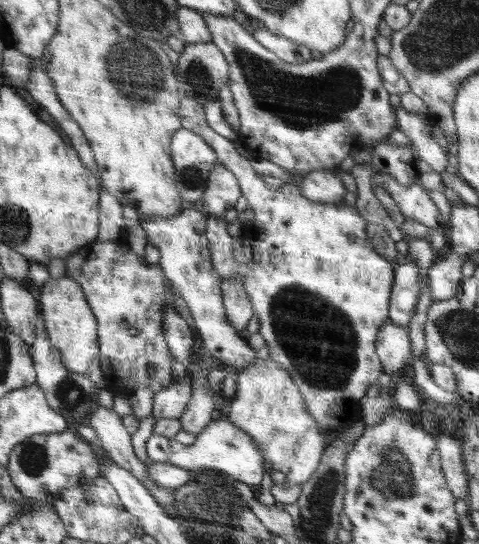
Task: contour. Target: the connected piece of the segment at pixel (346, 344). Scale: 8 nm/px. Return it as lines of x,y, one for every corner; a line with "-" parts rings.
181,96
180,107
178,110
177,117
180,119
181,128
191,130
198,136
203,138
203,141
215,152
218,162
225,166
225,168
232,170
236,180
238,181
242,196
247,199
247,204
254,212
255,236
243,237
240,239
229,239
223,225
220,223
219,218
212,215
207,216
207,240
209,240
209,253
210,262
212,263
213,269
220,276
220,280
227,280
227,278
241,278
243,280
243,288
245,288
245,294
249,296
251,304
253,304
253,312
257,318
259,318
259,334
266,340
267,348
269,348
269,357
277,361
281,368
285,369
293,383
299,389
299,393
303,396
305,406
308,409
309,414
314,418
317,424
325,424
329,426
329,420
331,418
337,418
337,416
345,416
355,404
359,404
359,400
366,396
367,389
371,384
377,384
379,375
382,373
382,364
377,358
376,354
376,338
377,331
385,323
389,322
390,318
388,315
389,300
391,296
391,288
394,282
394,267
392,262
388,262
381,254
378,254
374,250
373,243
367,238
365,230
367,228
367,220
359,214
356,207
348,206
346,203
319,203
312,202
301,195
297,184
286,184
280,188
270,188
258,174
253,171
250,160
241,156
237,152
234,142
232,139
225,138
214,132
206,122
206,113
203,105
199,105
193,98

